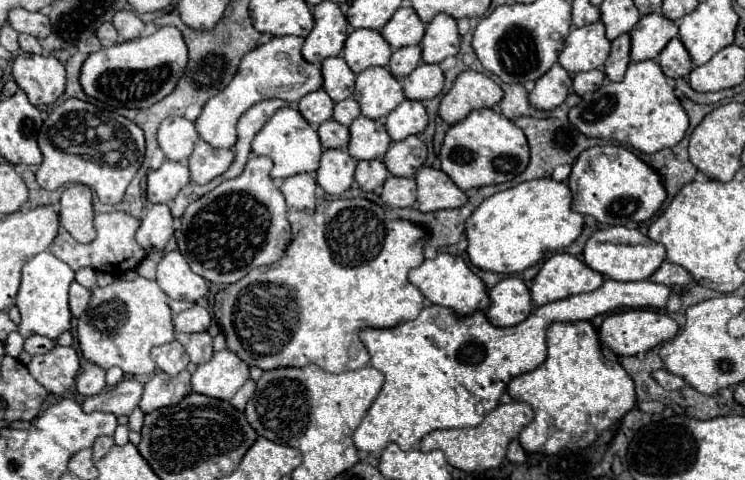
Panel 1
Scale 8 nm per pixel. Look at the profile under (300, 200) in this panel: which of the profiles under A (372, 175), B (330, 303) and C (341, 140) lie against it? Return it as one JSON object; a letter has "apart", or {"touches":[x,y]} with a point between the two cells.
{"A":"apart","B":{"touches":[305,210]},"C":"apart"}

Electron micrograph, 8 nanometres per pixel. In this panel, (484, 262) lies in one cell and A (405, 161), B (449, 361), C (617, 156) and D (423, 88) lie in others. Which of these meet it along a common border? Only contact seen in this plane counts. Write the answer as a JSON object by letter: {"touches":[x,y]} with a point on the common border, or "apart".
{"A":"apart","B":"apart","C":{"touches":[572,200]},"D":"apart"}

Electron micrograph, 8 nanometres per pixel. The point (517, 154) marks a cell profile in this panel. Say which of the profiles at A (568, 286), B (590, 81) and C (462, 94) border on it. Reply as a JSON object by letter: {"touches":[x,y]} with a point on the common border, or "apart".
{"A":"apart","B":"apart","C":{"touches":[470,112]}}

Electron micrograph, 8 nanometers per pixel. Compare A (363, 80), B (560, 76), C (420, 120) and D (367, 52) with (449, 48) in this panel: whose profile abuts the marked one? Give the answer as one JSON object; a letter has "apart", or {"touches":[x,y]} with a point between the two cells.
{"A":"apart","B":"apart","C":"apart","D":"apart"}

